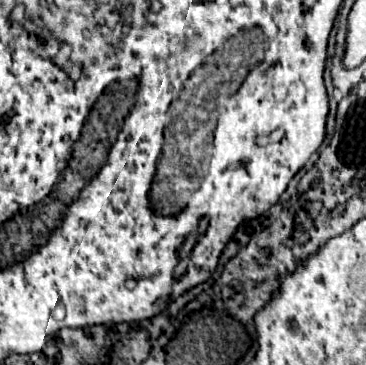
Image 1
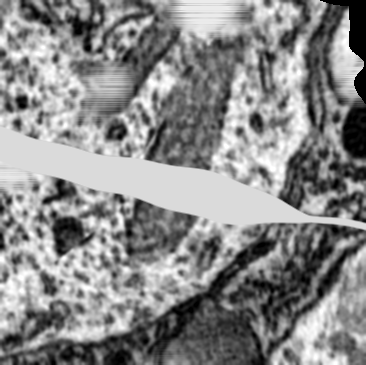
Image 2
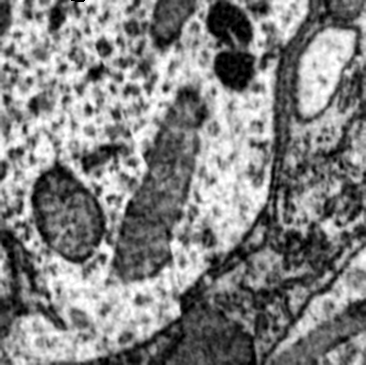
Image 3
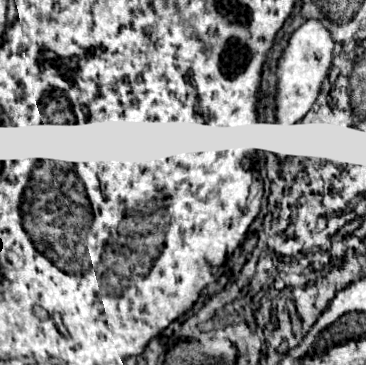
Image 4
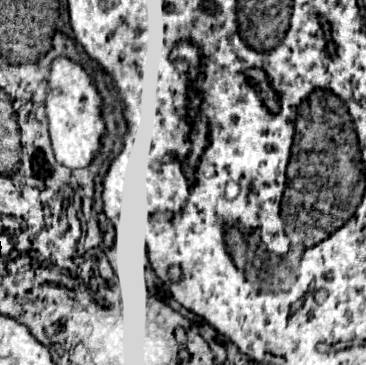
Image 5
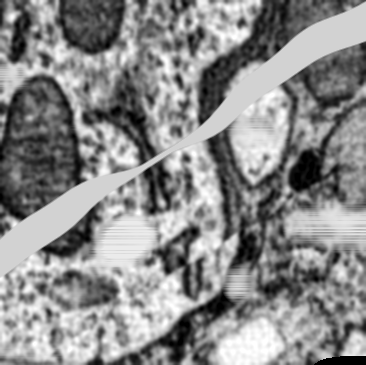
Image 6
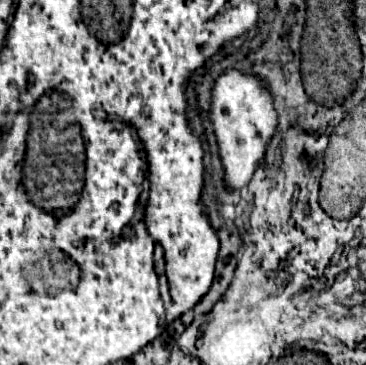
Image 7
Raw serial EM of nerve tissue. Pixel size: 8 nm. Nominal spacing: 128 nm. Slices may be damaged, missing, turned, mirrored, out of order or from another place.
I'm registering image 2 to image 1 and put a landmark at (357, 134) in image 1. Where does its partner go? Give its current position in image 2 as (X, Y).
(362, 126)

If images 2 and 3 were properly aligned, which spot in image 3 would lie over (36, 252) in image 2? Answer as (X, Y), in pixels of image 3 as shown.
(47, 242)

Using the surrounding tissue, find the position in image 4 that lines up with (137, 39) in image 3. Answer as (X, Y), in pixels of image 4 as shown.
(136, 34)

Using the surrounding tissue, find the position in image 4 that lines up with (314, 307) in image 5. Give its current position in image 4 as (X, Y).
(58, 327)

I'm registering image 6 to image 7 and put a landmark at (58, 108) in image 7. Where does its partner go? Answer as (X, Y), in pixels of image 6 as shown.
(44, 104)

